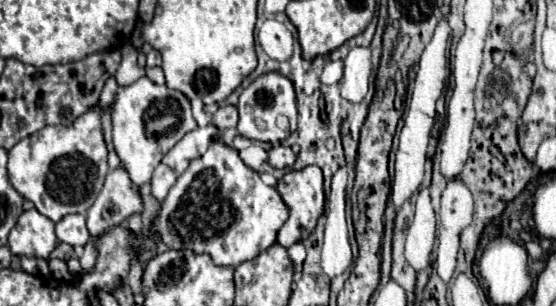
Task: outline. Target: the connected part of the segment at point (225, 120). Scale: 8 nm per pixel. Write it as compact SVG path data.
M220 106L212 116L212 124L218 128L234 128L236 120L236 106Z

